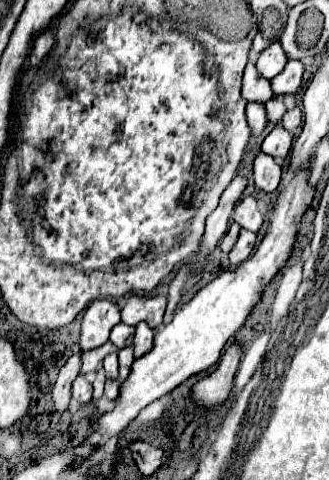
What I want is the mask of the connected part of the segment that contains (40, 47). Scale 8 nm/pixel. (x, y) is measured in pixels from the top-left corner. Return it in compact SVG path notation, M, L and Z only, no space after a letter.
M42 32L36 40L34 40L34 44L32 44L32 52L30 52L30 64L32 66L40 66L42 64L42 60L44 60L44 56L52 50L52 46L54 46L54 36L52 36L52 32Z

